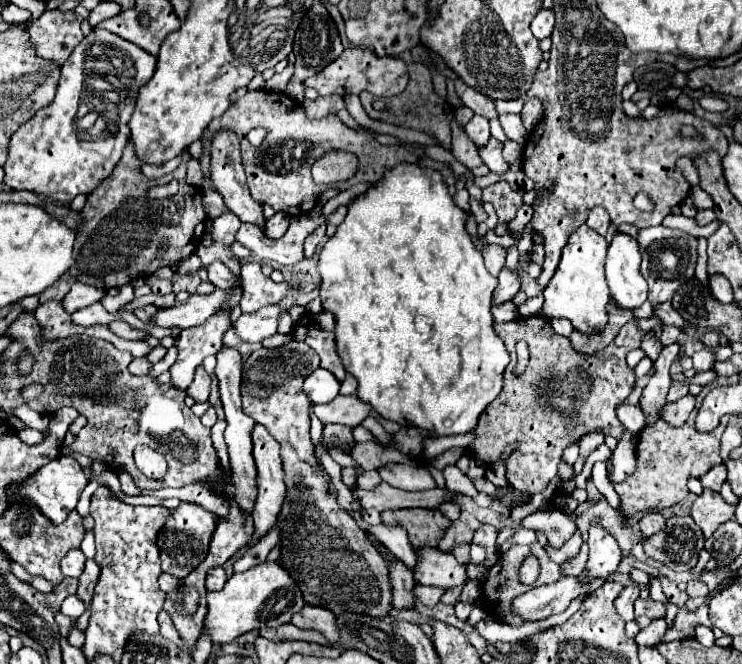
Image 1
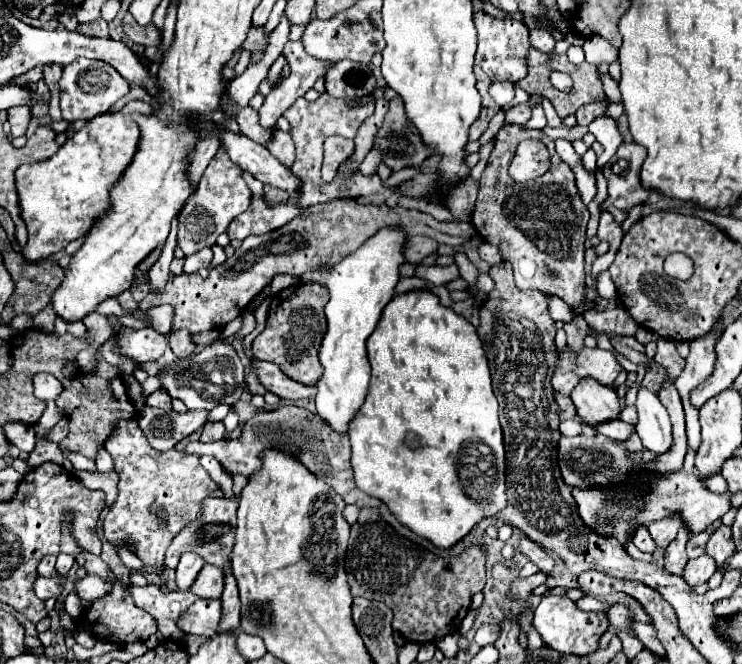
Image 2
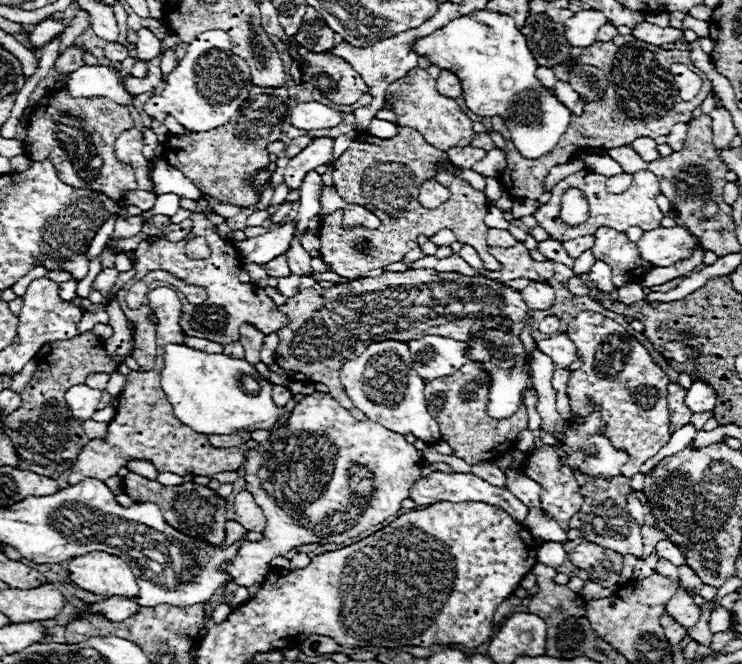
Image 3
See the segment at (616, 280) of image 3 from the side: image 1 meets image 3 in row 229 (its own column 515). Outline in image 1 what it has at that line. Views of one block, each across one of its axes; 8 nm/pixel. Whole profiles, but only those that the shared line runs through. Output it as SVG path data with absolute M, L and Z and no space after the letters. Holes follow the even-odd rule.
M564 576L554 584L532 588L526 594L514 598L512 610L524 620L544 620L552 614L564 612L574 598L596 590L602 584L604 582L588 582L588 586L580 586L578 576Z

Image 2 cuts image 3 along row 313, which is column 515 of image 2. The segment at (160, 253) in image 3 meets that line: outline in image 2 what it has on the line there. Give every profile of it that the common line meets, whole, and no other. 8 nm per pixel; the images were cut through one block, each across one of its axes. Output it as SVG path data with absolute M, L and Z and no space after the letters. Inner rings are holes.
M504 124L496 138L494 150L488 160L488 166L480 178L478 200L474 206L472 222L478 234L492 246L496 246L502 254L502 260L510 262L514 268L514 280L520 290L548 290L550 294L560 296L568 306L572 306L574 314L582 314L594 304L582 304L584 300L584 240L586 240L586 224L588 224L588 208L582 204L576 184L574 172L568 164L560 160L554 150L554 142L544 136L540 130L526 130L518 124ZM526 138L538 138L546 144L550 152L550 170L540 176L536 182L516 184L506 174L506 158L508 148L516 148L518 142Z

